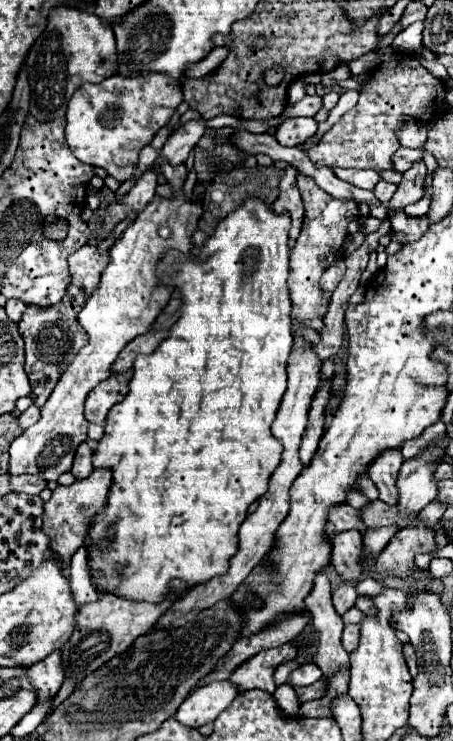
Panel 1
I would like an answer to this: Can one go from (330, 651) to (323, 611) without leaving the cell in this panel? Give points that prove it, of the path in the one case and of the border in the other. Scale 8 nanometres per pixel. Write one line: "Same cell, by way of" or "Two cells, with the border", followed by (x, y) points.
Same cell, by way of (334, 631)

